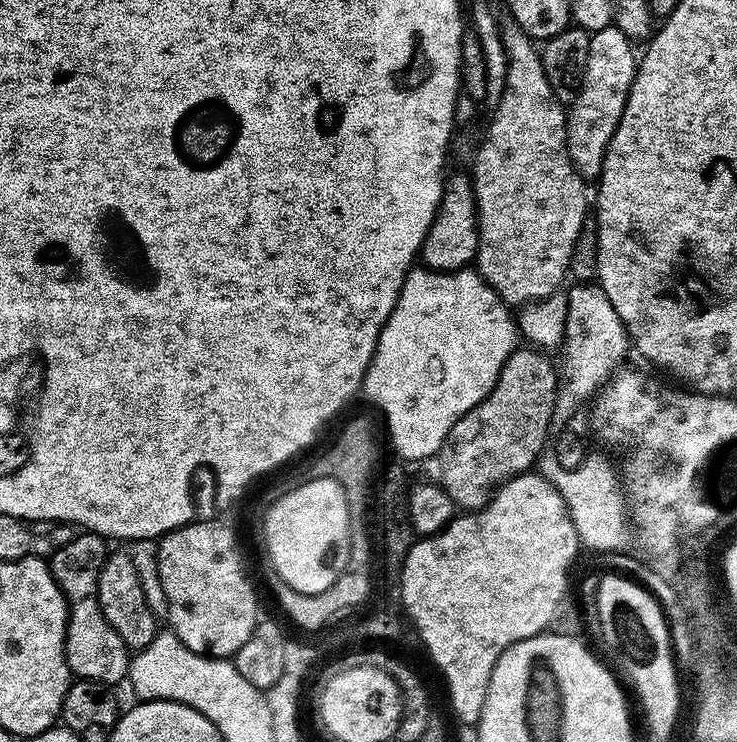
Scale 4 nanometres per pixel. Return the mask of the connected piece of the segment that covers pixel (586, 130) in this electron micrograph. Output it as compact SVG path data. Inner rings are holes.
M615 26L603 28L591 33L591 37L590 54L586 58L584 81L580 87L578 98L572 103L568 112L568 149L570 150L570 158L576 164L576 171L585 178L599 177L600 171L604 168L604 155L609 142L612 141L614 130L624 113L624 107L628 101L628 91L634 82L638 67L637 53L632 53L633 41L629 40L622 30Z

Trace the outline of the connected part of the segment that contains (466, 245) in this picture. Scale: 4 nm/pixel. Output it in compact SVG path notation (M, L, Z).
M467 171L456 172L444 181L444 193L436 211L434 222L420 248L419 259L423 267L432 272L459 272L475 261L478 250L478 218L476 217L476 195L472 189L472 178Z

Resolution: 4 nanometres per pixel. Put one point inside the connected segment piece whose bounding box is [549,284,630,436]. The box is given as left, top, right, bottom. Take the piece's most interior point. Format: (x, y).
(595, 343)

